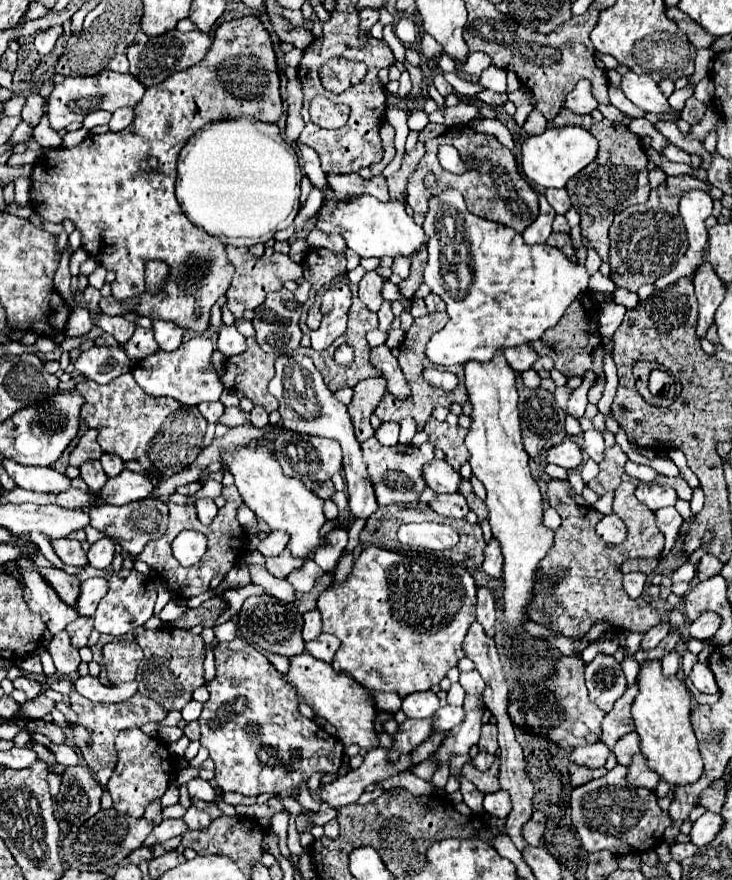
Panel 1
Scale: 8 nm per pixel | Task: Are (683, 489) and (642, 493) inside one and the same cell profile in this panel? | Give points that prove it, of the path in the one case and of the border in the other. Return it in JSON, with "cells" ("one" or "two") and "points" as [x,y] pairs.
{"cells":"two","points":[[651,484],[665,485],[674,488],[676,490],[678,498]]}

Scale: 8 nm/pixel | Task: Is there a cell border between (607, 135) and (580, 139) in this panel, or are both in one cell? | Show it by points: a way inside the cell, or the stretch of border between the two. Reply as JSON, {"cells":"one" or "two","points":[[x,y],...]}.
{"cells":"two","points":[[556,127],[568,125],[583,126],[583,128],[590,130],[595,135],[599,143],[598,158],[595,158],[595,161],[587,166]]}

